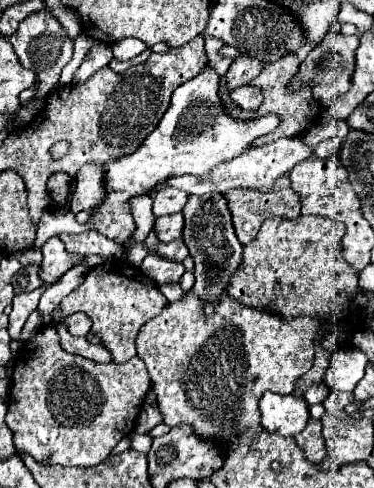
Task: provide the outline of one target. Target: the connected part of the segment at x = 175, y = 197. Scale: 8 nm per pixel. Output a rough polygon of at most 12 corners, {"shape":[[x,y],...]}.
{"shape":[[174,187],[154,193],[154,217],[180,213],[188,193]]}

